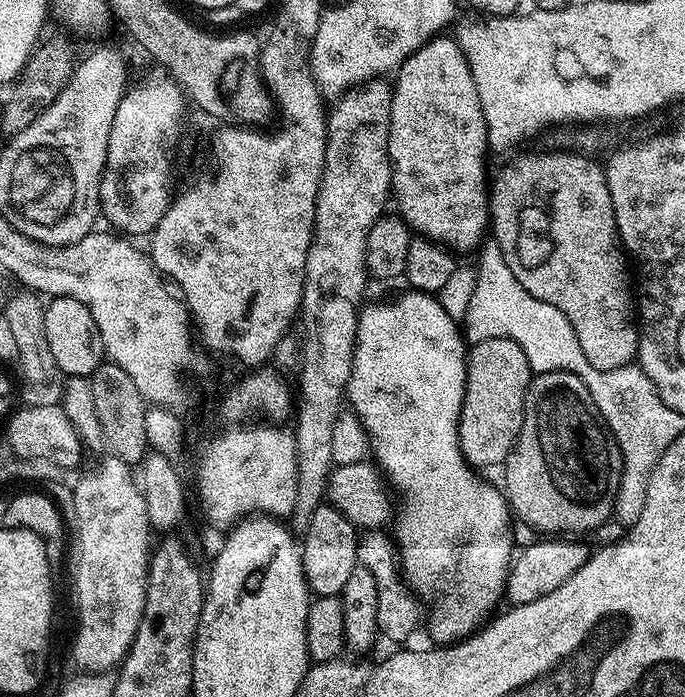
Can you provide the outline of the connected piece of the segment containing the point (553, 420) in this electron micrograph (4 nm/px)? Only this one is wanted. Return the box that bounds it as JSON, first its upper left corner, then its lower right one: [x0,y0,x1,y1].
[502,372,622,534]

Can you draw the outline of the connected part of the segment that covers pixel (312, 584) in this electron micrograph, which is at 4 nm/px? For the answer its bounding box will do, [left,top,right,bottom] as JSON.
[302,502,358,596]

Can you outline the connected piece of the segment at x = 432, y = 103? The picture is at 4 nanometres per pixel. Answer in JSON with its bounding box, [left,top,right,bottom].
[388,34,490,253]

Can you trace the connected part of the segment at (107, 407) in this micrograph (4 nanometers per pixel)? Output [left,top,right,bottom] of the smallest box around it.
[91,362,150,466]

